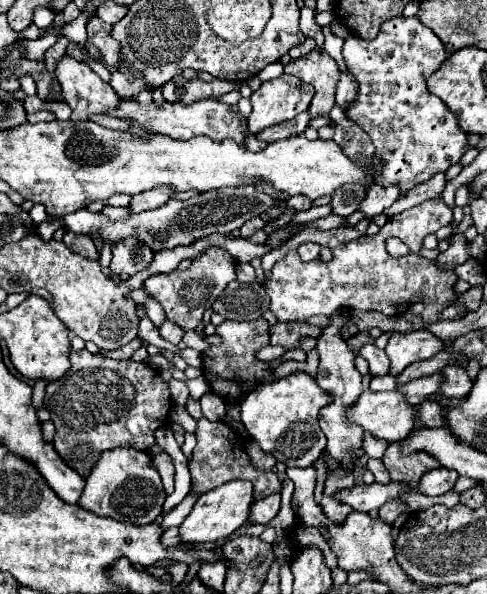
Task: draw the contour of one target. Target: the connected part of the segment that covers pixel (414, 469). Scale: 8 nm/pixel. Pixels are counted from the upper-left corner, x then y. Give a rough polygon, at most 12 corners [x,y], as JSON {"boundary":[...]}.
{"boundary":[[387,446],[383,464],[393,482],[417,484],[441,464],[427,452]]}

